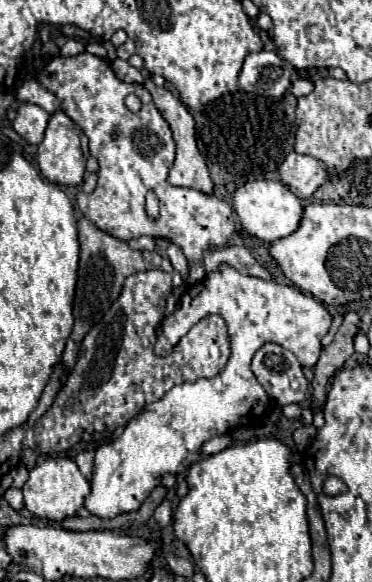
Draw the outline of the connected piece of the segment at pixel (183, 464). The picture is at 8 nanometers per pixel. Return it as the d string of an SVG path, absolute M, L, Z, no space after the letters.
M224 266L218 272L196 285L190 285L180 298L176 312L166 316L164 334L158 336L155 354L166 356L174 344L184 336L184 328L192 328L200 318L208 314L224 316L230 336L230 360L226 368L214 378L202 378L194 384L182 384L170 388L160 400L148 404L142 414L134 416L120 438L112 444L104 444L94 456L94 474L90 480L90 494L84 506L94 516L112 518L124 512L134 512L160 484L168 472L184 472L202 458L202 444L210 438L230 434L240 424L250 422L254 416L270 408L270 398L250 370L254 352L266 342L276 342L296 354L302 366L312 368L318 362L322 350L322 338L326 336L332 316L312 296L276 282L264 282L262 278L242 276L238 270Z

